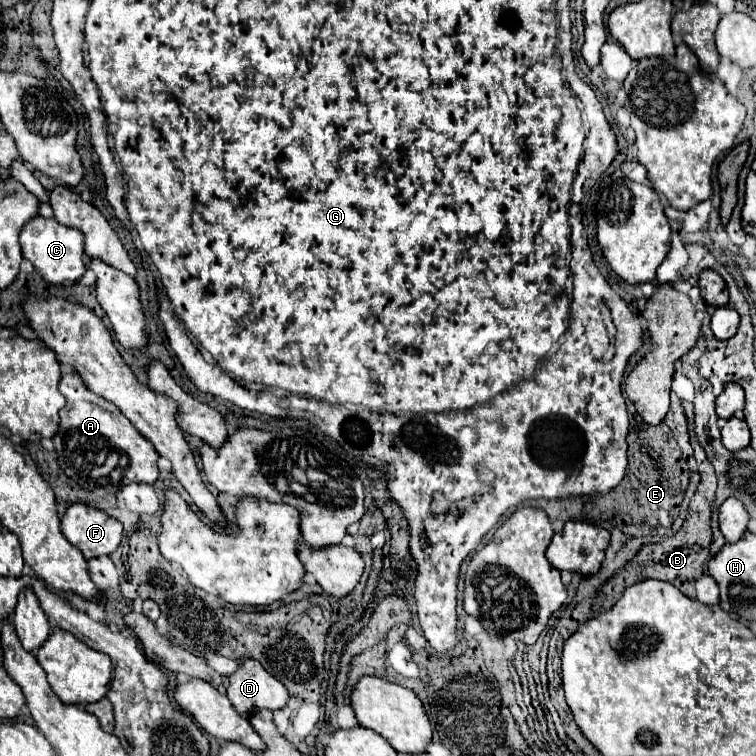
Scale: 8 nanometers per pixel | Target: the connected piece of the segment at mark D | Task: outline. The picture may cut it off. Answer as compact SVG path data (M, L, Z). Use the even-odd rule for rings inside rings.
M242 658L238 670L228 676L226 694L240 714L250 714L260 708L278 710L288 702L286 686L252 658Z

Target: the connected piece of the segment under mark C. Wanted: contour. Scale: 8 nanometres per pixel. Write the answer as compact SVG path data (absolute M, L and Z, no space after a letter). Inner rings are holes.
M34 216L32 220L28 220L28 224L20 232L20 246L22 256L30 260L34 268L40 272L40 276L50 284L62 284L64 280L76 282L86 272L86 266L82 262L84 256L82 232L78 232L78 228L64 226L54 218Z

